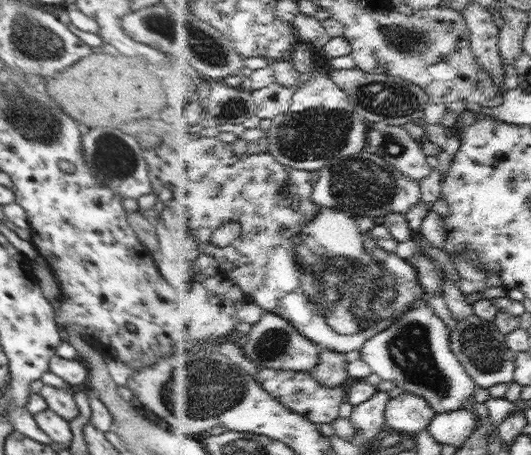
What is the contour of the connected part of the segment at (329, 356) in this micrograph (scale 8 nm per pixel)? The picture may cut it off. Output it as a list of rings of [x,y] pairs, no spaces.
[[[323,346],[322,362],[313,374],[316,378],[319,378],[319,383],[323,386],[337,388],[351,378],[349,364],[351,364],[351,361],[347,360],[347,353]]]

